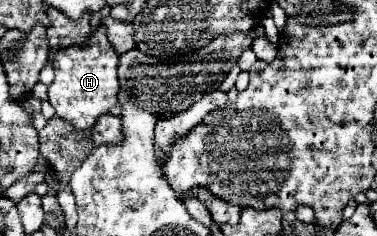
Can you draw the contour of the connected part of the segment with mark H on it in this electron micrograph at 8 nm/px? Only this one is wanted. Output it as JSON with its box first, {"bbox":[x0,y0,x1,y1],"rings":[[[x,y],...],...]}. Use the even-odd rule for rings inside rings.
{"bbox":[48,25,118,129],"rings":[[[104,25],[94,29],[84,45],[62,49],[54,57],[52,67],[56,77],[48,87],[48,101],[56,109],[56,115],[70,121],[76,129],[92,129],[100,115],[106,115],[118,105],[118,53],[110,45]]]}

